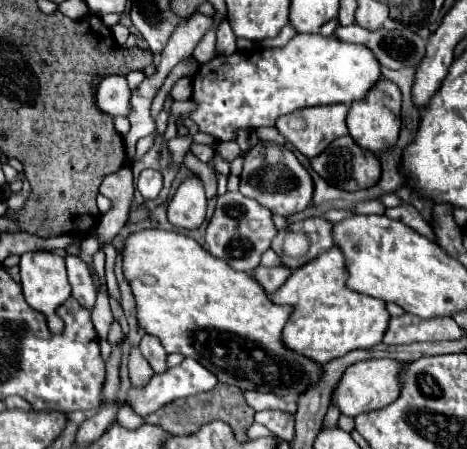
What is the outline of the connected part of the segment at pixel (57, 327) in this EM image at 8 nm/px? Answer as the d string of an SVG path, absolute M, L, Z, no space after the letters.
M27 252L21 256L19 262L21 268L21 286L23 286L23 296L27 300L27 304L37 310L43 312L49 320L49 328L53 332L61 332L63 324L61 320L55 316L55 310L71 296L71 284L67 280L67 270L65 270L65 260L59 254L53 252Z

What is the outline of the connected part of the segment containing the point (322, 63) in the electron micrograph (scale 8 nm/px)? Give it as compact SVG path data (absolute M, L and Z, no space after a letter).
M297 34L283 48L235 52L201 64L193 76L191 94L197 108L189 118L197 124L199 132L213 136L217 142L229 142L237 138L239 130L275 126L279 116L299 108L337 102L351 104L365 96L379 76L381 66L377 66L373 54L361 48L361 44L341 44L335 36Z

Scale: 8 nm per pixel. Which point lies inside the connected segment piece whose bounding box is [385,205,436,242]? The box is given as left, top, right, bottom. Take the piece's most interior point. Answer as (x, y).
(407, 214)

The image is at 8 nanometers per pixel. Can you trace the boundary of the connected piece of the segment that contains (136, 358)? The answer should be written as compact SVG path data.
M131 348L129 350L129 380L131 380L131 384L137 384L137 386L147 384L149 376L151 376L149 364L143 358L141 350L139 348Z

